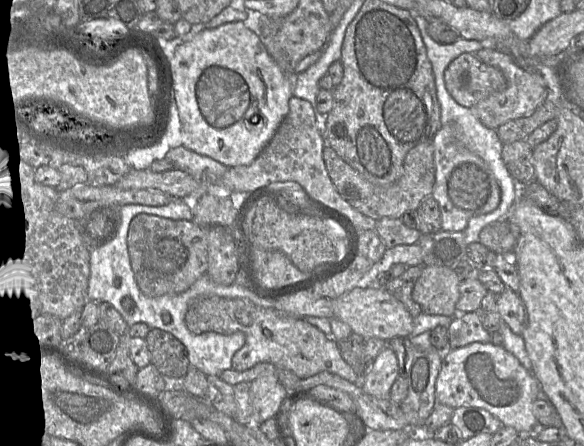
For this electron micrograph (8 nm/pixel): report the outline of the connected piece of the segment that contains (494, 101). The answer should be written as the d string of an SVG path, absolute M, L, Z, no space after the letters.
M484 47L475 55L483 63L501 70L507 80L507 86L503 91L493 93L471 107L479 120L488 128L497 130L510 120L529 116L547 99L548 87L544 78L540 74L522 68L507 51Z

